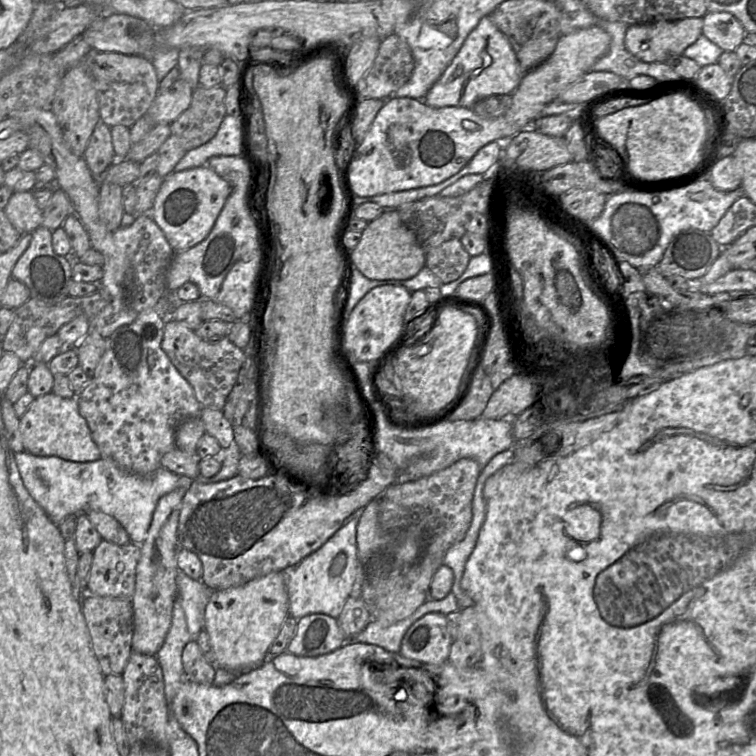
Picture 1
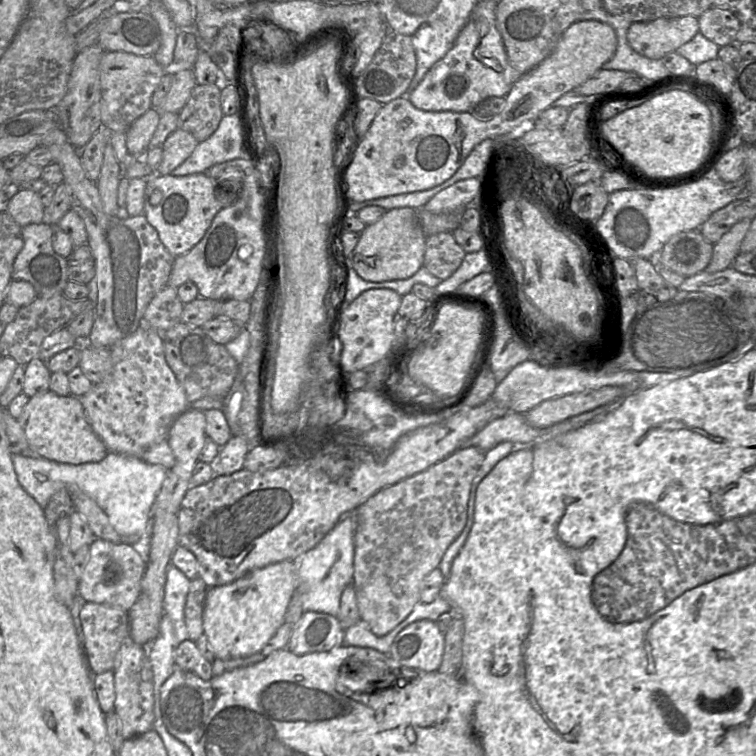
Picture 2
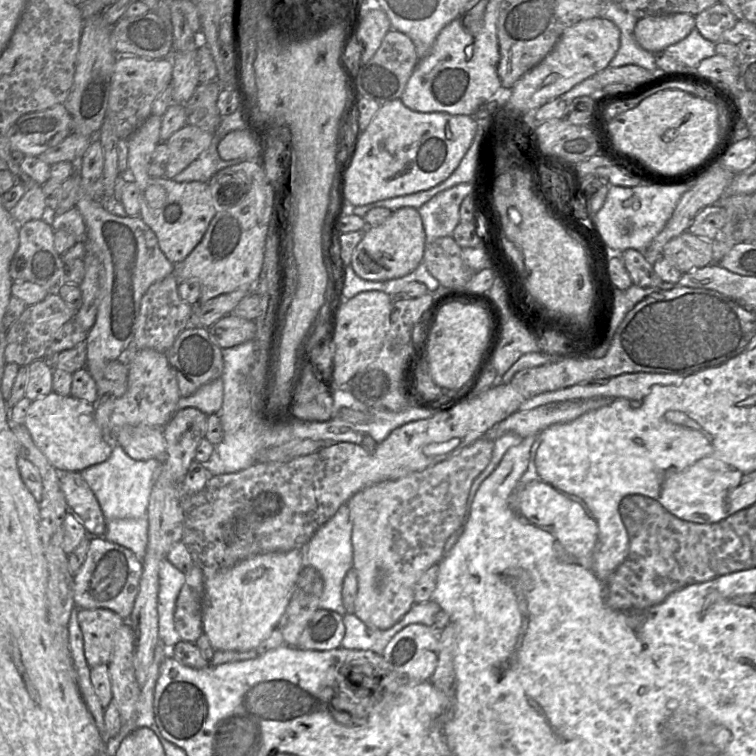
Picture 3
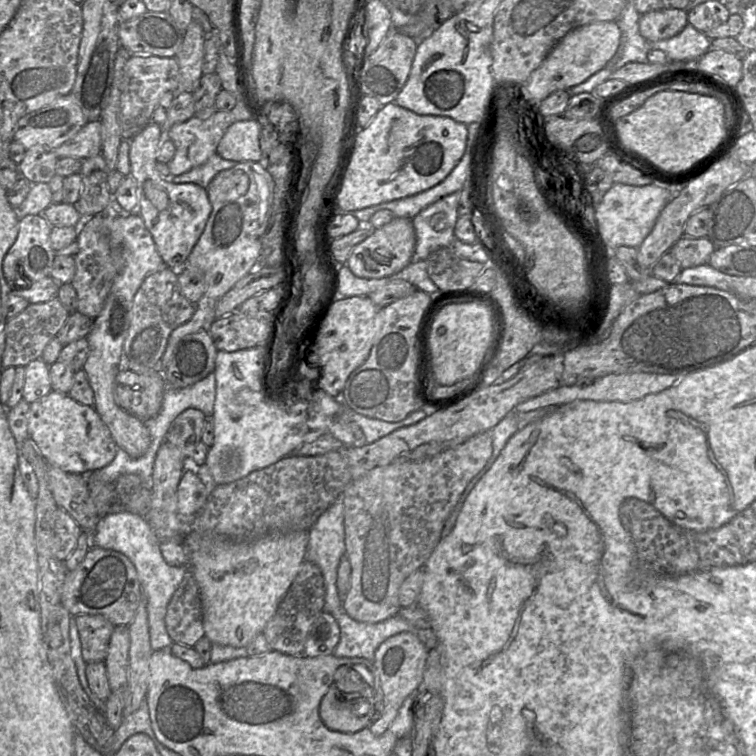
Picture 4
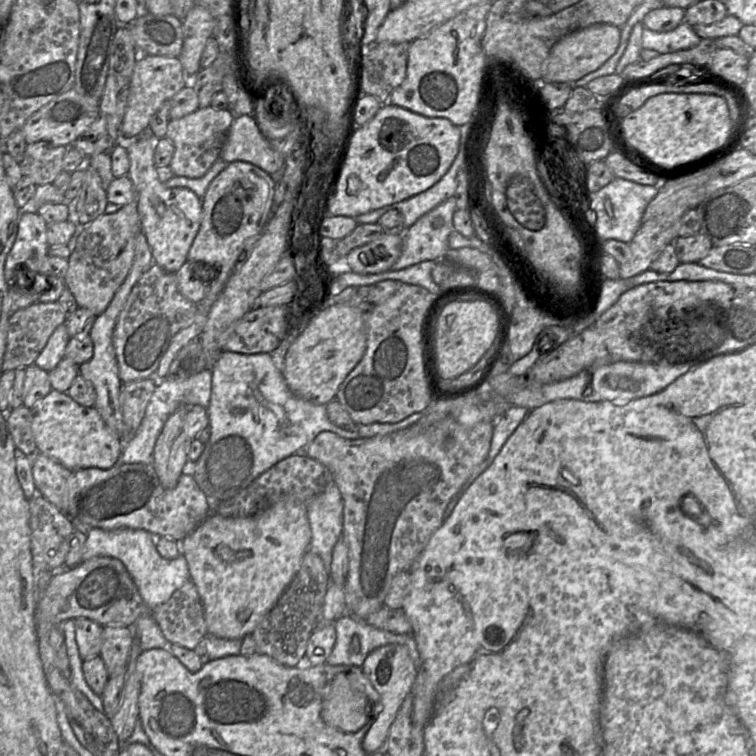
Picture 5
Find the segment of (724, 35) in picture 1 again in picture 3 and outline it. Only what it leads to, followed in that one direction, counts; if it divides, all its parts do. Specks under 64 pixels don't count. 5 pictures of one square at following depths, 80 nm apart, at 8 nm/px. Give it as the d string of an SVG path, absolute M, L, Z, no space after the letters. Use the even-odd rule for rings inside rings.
M719 2L695 15L695 28L705 39L718 43L722 42L723 33L732 29L737 21L731 10Z

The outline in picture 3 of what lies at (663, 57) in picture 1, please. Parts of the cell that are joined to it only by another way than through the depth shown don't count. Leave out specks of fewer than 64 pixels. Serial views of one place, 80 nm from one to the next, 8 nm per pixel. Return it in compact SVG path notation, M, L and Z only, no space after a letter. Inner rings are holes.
M686 13L651 15L641 18L634 28L637 43L651 53L665 51L695 29L695 16Z

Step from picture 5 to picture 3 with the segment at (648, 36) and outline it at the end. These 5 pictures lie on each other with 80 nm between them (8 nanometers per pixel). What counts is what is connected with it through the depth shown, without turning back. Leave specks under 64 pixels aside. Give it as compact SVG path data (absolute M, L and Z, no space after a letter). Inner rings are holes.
M695 28L683 40L668 46L665 52L685 66L697 68L703 59L716 54L715 45L716 43L705 39Z

